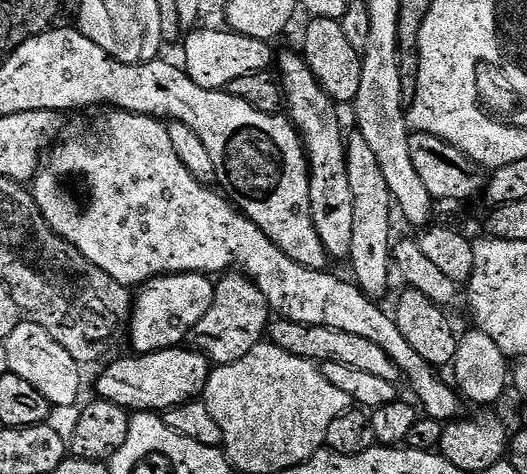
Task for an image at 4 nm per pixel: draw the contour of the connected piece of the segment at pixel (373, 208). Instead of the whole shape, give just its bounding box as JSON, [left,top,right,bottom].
[346,133,396,301]

